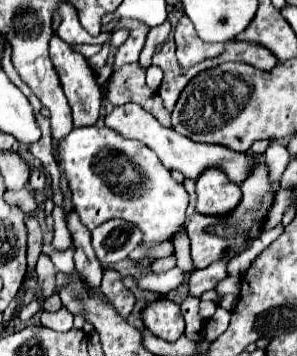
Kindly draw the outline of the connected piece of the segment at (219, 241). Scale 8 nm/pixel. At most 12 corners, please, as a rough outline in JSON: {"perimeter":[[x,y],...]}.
{"perimeter":[[260,155],[226,215],[192,213],[196,269],[260,237],[276,187]]}

